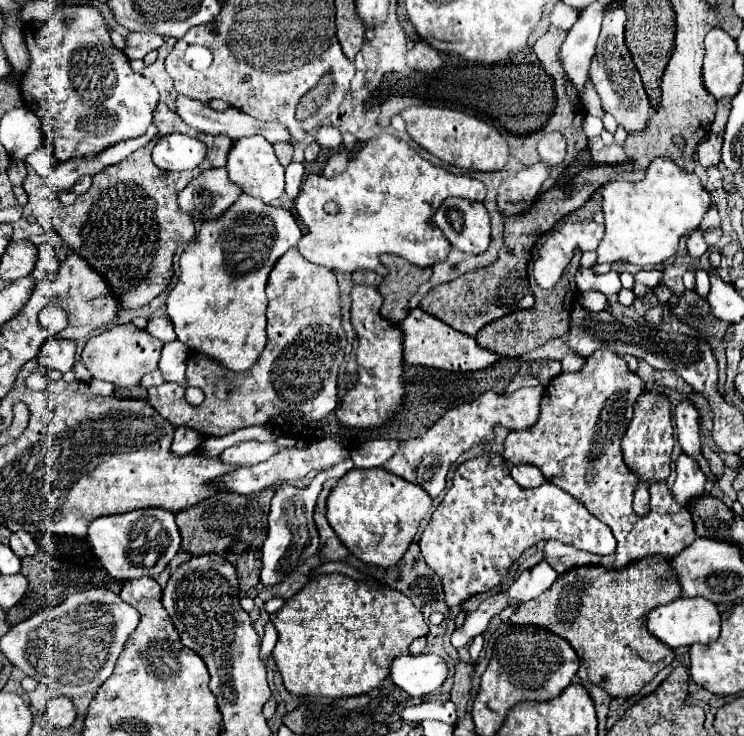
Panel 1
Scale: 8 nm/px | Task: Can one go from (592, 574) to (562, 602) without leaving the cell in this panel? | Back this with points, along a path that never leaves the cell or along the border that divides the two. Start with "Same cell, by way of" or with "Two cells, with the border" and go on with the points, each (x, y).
Same cell, by way of (573, 585)

